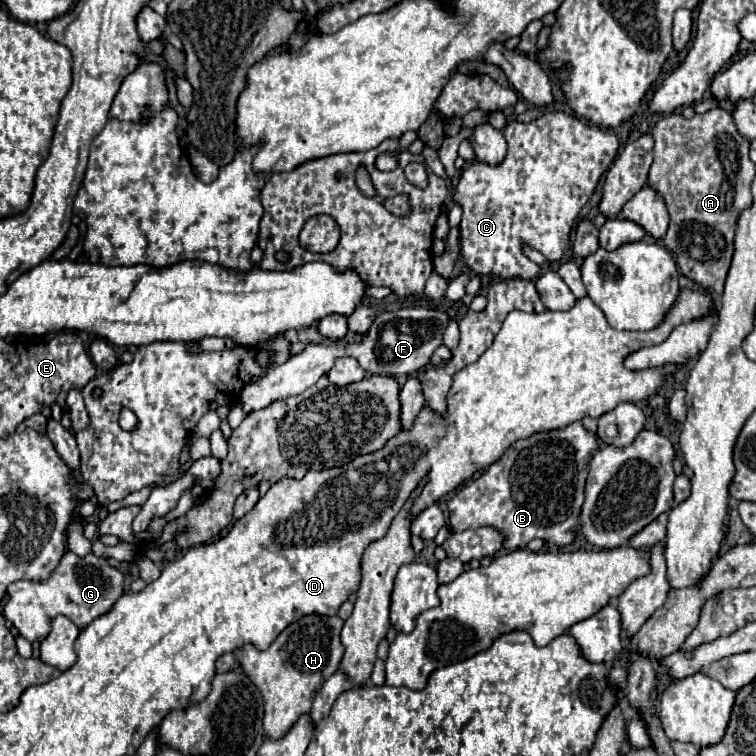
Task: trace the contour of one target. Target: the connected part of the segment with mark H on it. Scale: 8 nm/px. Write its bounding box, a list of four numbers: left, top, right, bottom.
[236,615,344,739]

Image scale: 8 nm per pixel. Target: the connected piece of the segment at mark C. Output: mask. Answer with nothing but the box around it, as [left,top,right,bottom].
[452,111,618,279]

